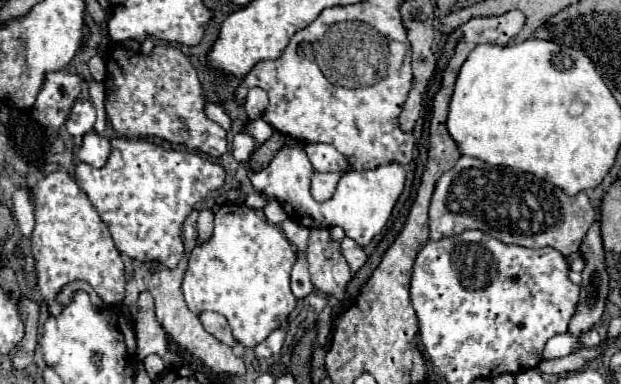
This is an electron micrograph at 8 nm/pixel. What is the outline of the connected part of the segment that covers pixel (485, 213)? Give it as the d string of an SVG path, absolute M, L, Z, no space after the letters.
M460 156L454 168L436 182L432 202L430 202L430 238L432 240L454 236L464 230L482 230L504 244L516 244L516 246L524 246L532 250L550 246L564 256L570 256L580 250L580 244L588 228L594 224L594 220L596 220L596 210L590 198L586 196L586 192L580 192L574 198L566 198L560 188L532 174L514 172L506 166L490 166L470 156Z

